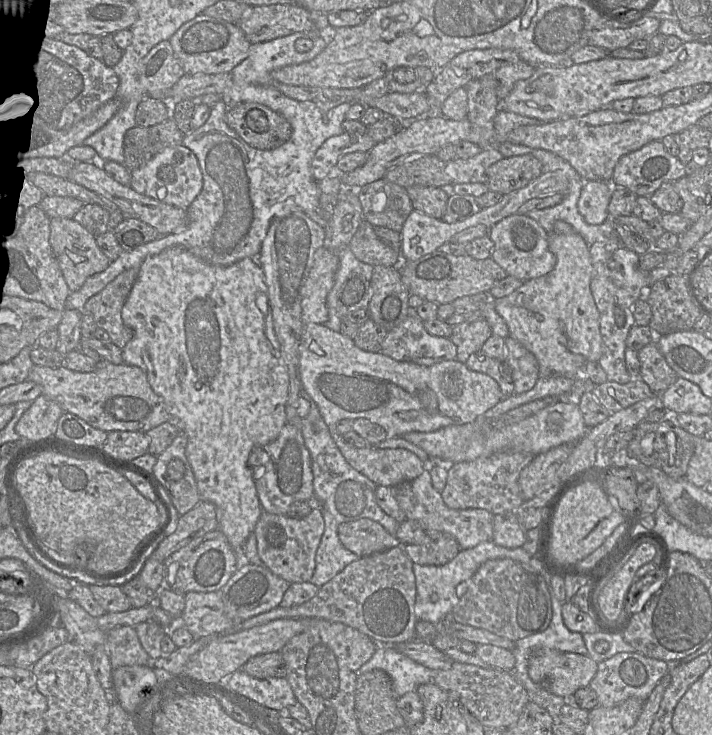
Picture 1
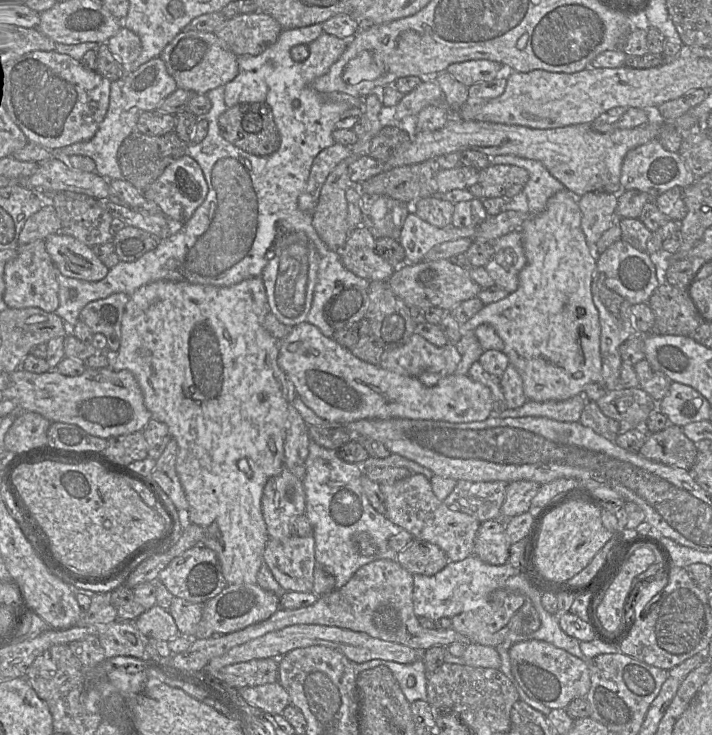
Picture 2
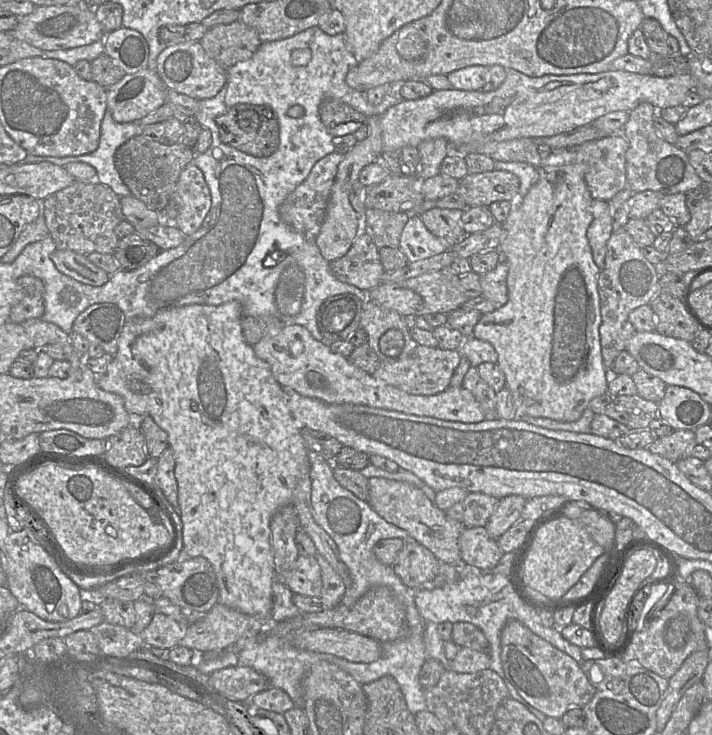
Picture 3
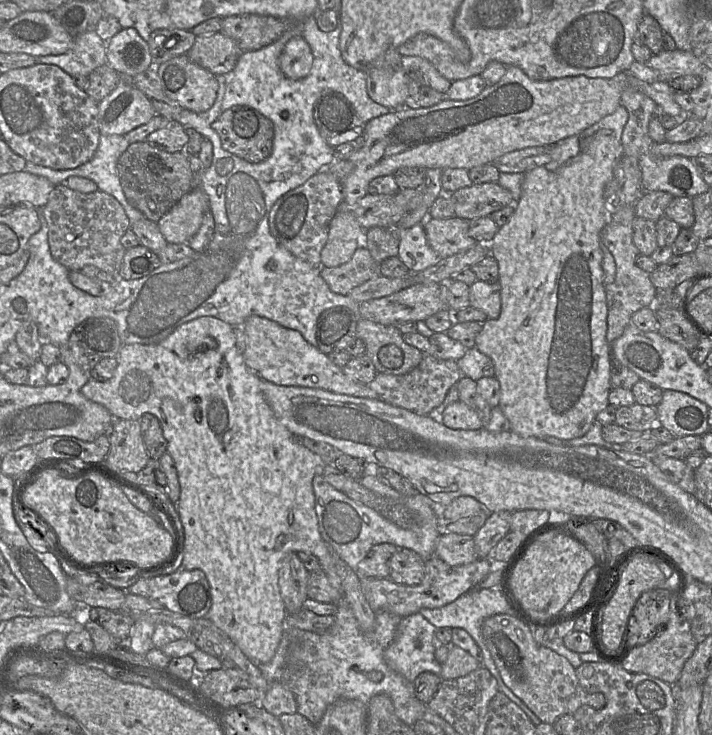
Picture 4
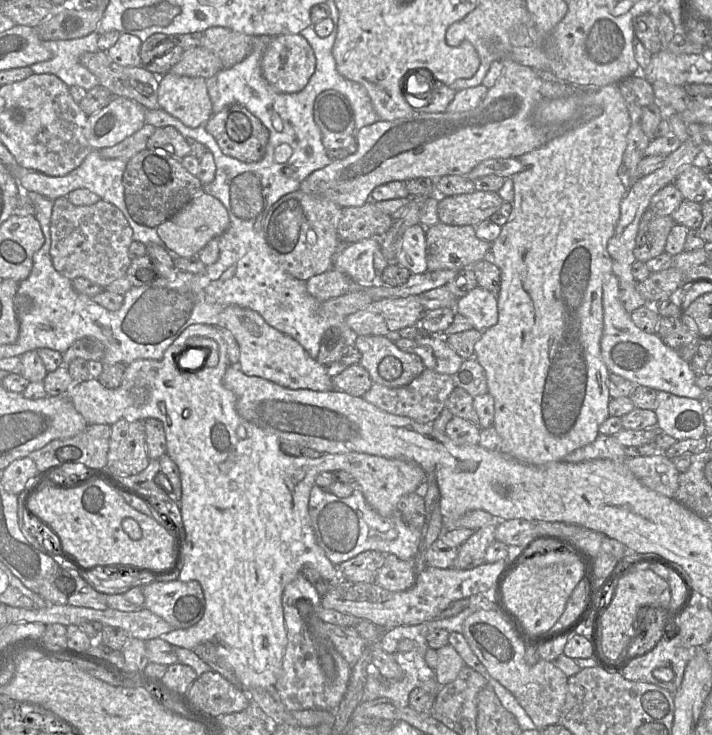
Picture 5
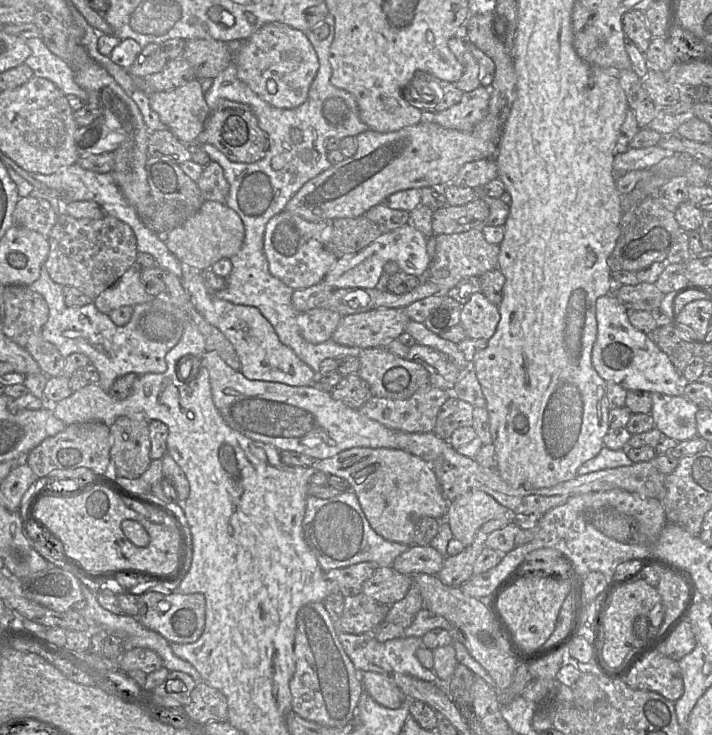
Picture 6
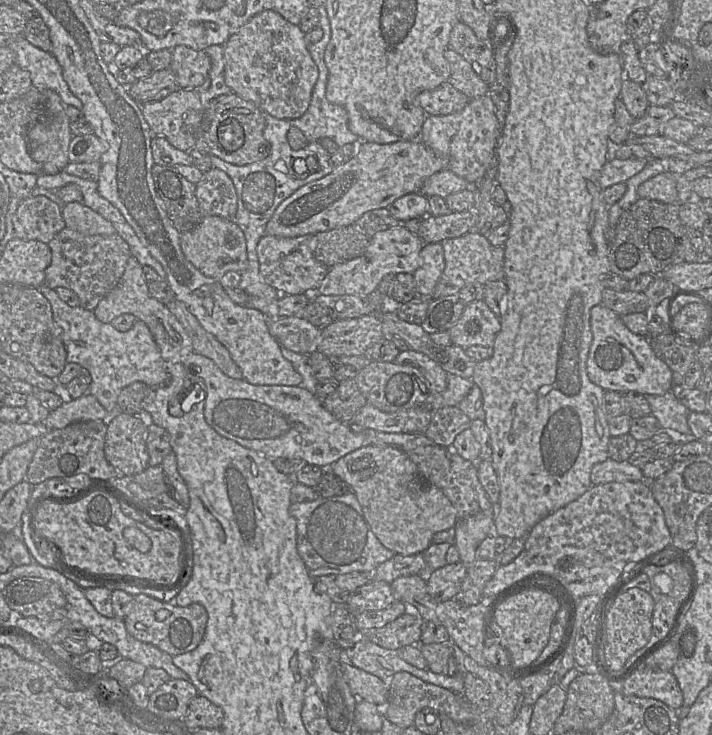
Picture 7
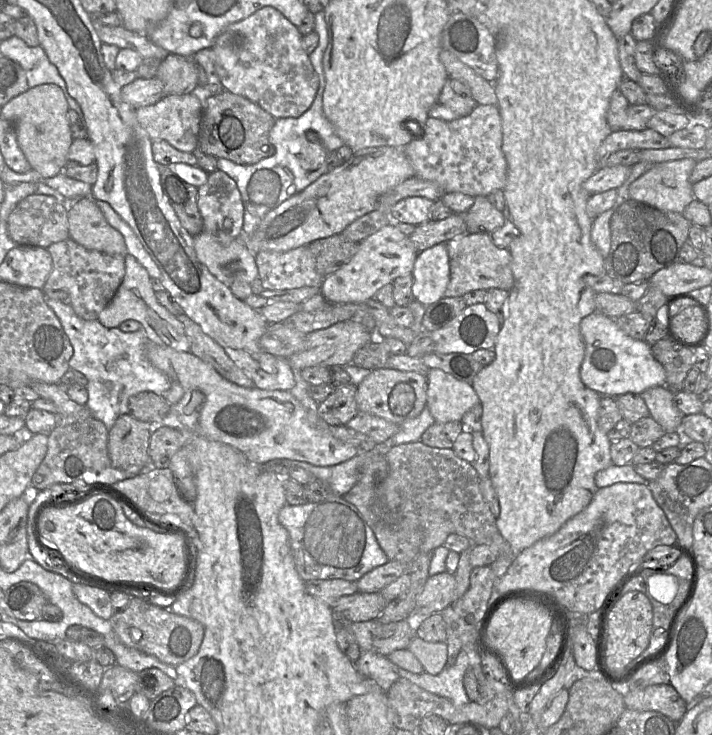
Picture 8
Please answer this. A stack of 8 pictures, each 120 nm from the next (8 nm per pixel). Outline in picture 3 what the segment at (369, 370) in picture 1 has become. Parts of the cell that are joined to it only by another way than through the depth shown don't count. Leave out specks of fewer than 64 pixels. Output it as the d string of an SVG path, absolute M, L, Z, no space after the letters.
M286 322L276 335L266 336L253 345L257 357L270 365L274 378L286 390L329 404L360 404L446 421L479 423L485 420L479 403L462 386L448 387L435 395L412 395L375 378L352 364L347 357L334 353L316 340L302 325Z

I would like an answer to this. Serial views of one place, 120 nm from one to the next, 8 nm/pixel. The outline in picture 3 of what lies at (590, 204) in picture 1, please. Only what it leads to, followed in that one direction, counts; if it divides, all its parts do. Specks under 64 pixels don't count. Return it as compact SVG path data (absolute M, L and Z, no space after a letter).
M593 199L591 203L593 220L587 230L587 238L596 265L602 269L605 264L607 242L613 233L610 204Z

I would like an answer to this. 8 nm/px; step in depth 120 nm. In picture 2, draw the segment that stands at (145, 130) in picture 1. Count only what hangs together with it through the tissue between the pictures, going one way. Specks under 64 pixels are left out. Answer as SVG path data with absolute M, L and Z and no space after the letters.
M134 131L121 143L117 160L124 179L143 194L169 164L186 155L187 146L174 132L162 136L147 136Z

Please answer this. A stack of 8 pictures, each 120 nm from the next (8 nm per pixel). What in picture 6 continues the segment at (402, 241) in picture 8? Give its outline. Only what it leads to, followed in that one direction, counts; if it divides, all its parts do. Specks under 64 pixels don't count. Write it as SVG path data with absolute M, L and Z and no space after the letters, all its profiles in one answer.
M410 222L380 234L372 243L357 253L337 258L335 264L323 278L323 282L333 289L339 288L375 288L385 263L395 262L399 270L420 277L429 268L431 259L426 250L427 237Z

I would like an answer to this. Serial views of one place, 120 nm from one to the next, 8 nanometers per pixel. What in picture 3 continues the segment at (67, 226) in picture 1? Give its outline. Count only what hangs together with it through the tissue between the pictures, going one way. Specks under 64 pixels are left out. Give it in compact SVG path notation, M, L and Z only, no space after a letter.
M56 249L51 259L61 273L84 284L99 287L110 278L107 272L92 264L86 255L71 250Z

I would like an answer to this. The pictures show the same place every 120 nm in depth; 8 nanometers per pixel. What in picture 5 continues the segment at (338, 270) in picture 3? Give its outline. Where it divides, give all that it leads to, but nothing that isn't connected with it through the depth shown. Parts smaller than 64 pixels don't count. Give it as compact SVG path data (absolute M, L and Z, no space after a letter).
M334 267L311 277L307 282L307 291L320 302L341 296L352 291L355 282Z

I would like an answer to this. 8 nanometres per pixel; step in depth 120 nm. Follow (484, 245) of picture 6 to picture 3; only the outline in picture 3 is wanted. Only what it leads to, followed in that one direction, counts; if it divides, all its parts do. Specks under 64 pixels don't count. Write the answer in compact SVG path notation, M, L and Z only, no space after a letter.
M433 207L419 217L434 235L448 240L451 245L461 242L467 236L461 226L463 210Z

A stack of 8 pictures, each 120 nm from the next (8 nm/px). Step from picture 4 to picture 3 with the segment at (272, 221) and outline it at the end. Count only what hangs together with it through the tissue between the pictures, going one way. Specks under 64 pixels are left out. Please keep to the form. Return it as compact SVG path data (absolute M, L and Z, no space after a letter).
M332 152L320 159L312 168L307 178L291 192L279 207L281 220L292 230L301 234L308 242L316 242L335 181L337 168L344 155Z

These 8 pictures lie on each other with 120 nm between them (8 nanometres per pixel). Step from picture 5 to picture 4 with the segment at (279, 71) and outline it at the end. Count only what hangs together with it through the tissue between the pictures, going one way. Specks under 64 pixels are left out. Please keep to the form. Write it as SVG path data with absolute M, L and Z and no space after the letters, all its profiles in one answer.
M303 36L291 38L279 57L279 66L285 77L291 80L305 78L312 68L313 54Z

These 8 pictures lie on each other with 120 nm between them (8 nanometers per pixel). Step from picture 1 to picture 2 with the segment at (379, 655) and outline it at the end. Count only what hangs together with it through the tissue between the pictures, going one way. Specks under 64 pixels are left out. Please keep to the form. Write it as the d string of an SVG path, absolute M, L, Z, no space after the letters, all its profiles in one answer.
M423 658L410 664L374 659L367 662L355 663L354 670L358 674L380 665L389 668L409 703L417 700L427 700L428 673Z

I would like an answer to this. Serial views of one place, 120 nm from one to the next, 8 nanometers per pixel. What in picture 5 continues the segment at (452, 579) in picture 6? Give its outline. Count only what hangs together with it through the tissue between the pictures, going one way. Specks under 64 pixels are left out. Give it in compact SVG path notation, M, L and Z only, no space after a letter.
M496 525L483 526L474 531L458 548L458 555L452 568L469 570L485 563L486 550L496 540L495 531Z

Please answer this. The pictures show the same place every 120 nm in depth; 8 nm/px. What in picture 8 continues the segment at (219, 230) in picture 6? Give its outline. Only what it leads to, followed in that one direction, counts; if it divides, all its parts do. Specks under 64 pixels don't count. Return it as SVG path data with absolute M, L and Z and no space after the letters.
M206 231L193 237L198 260L224 285L230 287L234 282L252 284L258 279L255 253L246 247L243 234L228 245L222 245Z

